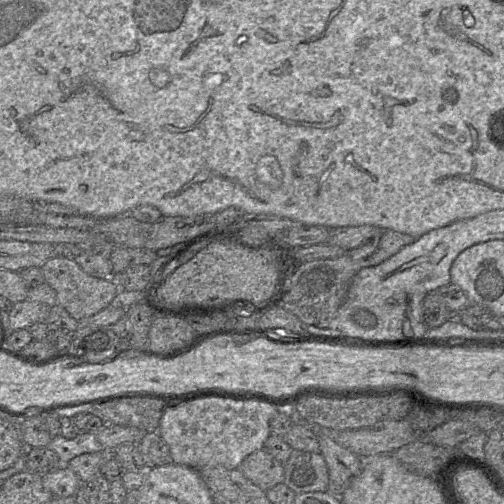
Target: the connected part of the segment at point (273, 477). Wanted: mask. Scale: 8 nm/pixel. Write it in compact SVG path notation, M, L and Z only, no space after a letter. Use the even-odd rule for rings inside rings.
M264 449L252 452L237 469L245 478L264 491L284 481L284 464Z

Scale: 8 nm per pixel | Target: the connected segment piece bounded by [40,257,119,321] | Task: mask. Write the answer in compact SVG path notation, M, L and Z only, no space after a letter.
M54 257L41 267L45 283L56 292L57 304L62 306L77 321L108 307L119 291L113 279L101 279L86 273L73 258Z

